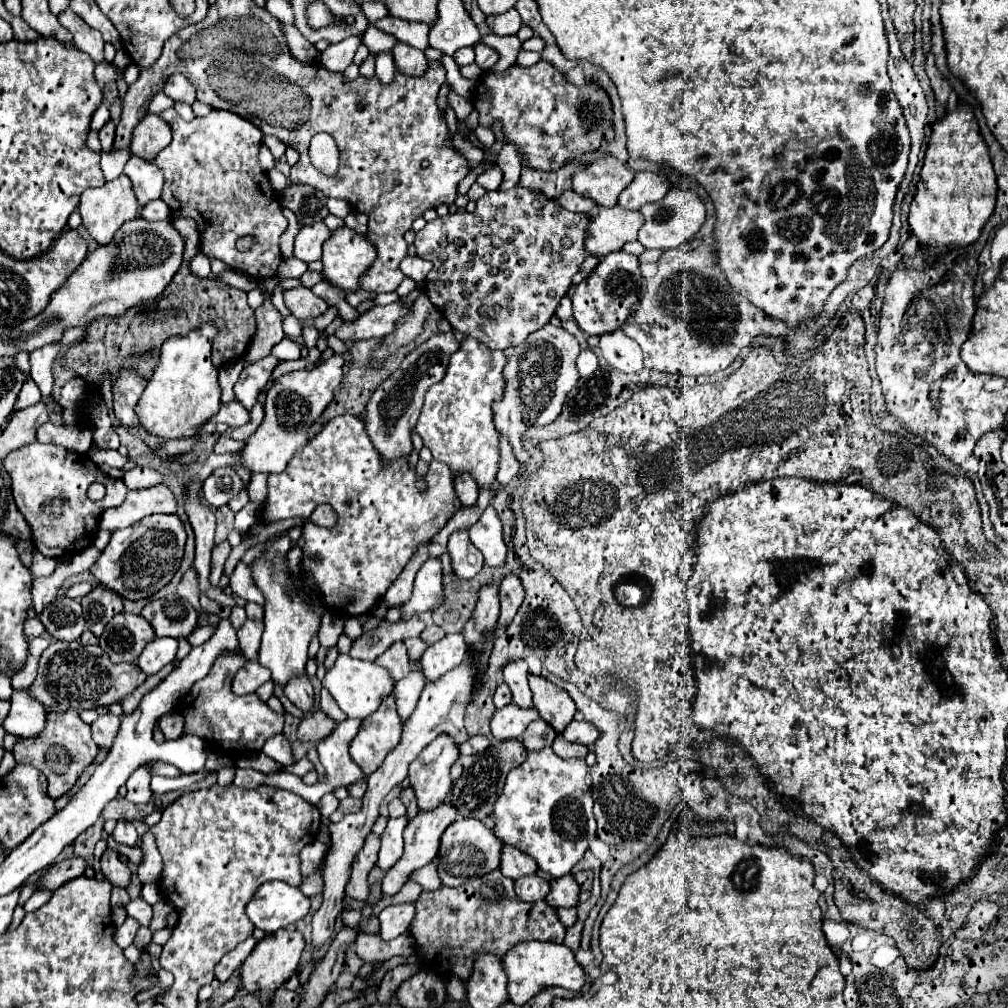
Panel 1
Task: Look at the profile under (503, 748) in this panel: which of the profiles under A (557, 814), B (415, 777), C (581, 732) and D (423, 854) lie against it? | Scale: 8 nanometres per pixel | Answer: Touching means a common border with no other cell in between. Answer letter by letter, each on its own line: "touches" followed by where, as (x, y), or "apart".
A: touches (505, 780)
B: touches (450, 791)
C: apart
D: touches (454, 806)

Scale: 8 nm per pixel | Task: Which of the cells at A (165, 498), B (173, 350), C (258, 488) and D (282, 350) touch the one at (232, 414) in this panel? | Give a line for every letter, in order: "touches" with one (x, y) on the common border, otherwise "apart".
A: apart
B: touches (215, 414)
C: apart
D: apart

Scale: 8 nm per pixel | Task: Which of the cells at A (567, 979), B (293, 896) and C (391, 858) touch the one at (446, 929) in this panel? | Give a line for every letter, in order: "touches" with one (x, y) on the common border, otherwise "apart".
A: touches (529, 940)
B: apart
C: apart

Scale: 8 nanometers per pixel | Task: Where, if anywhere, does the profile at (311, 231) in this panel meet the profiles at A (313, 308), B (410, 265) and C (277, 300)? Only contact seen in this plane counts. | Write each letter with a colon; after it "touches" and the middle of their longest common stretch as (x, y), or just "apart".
A: apart
B: apart
C: apart

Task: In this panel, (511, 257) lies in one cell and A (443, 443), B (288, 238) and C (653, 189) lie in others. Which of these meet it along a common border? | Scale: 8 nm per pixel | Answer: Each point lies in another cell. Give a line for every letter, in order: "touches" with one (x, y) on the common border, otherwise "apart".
A: touches (482, 342)
B: apart
C: apart

